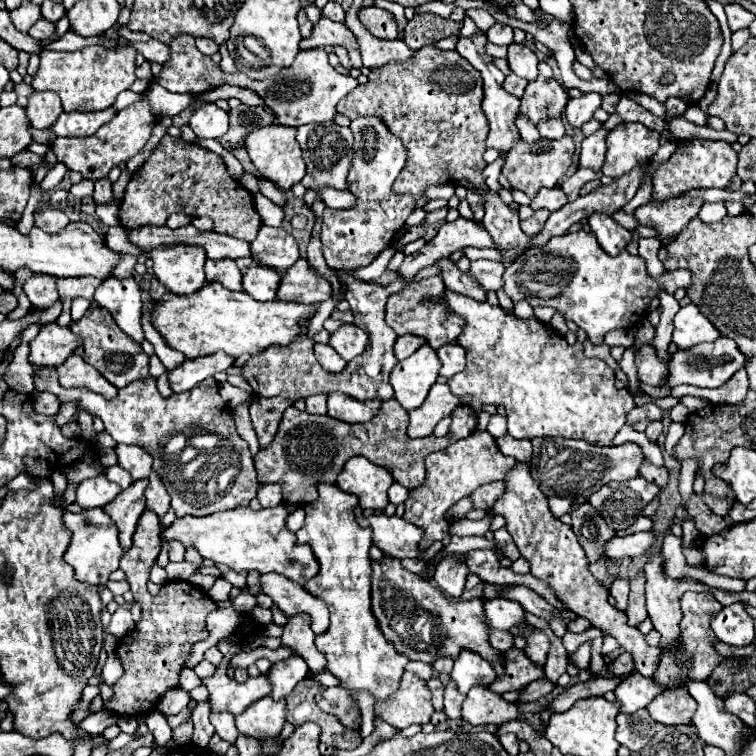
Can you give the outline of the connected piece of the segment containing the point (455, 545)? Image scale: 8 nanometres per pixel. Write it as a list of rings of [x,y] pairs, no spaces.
[[[451,536],[451,542],[441,552],[469,552],[469,550],[493,550],[495,554],[503,554],[495,540],[487,540],[485,536]]]

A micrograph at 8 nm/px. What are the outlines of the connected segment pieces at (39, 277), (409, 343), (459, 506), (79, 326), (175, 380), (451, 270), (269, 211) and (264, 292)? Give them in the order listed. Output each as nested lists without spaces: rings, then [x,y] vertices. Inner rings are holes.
[[[33,274],[23,284],[23,290],[35,309],[49,308],[59,298],[55,278],[47,274]]]
[[[405,334],[405,336],[397,338],[397,342],[395,342],[395,354],[399,356],[399,360],[405,360],[405,358],[409,358],[419,346],[423,346],[423,344],[427,344],[427,342],[425,342],[421,336]]]
[[[467,496],[467,498],[461,498],[451,510],[447,510],[447,518],[453,518],[453,520],[455,520],[455,518],[463,518],[471,508],[473,508],[471,498],[469,498],[469,496]]]
[[[91,308],[83,314],[83,318],[69,324],[69,330],[81,340],[81,346],[75,352],[85,358],[93,368],[97,368],[113,386],[125,388],[135,380],[145,380],[149,376],[149,356],[143,352],[141,344],[131,340],[121,328],[117,328],[113,316],[107,310]]]
[[[221,352],[211,354],[211,356],[203,356],[203,358],[187,358],[181,366],[177,366],[175,370],[169,372],[169,386],[173,392],[187,392],[191,388],[195,388],[199,382],[203,382],[205,378],[223,372],[227,368],[233,366],[235,360],[231,360],[231,356],[223,356]]]
[[[441,258],[435,262],[441,268],[441,278],[445,282],[445,286],[457,294],[475,298],[475,300],[485,300],[485,290],[481,290],[475,280],[471,280],[471,276],[467,276],[465,272],[461,272],[449,258]]]
[[[253,194],[253,202],[255,202],[255,210],[261,216],[263,224],[267,224],[267,226],[281,226],[281,222],[283,222],[283,208],[281,206],[273,204],[263,194]]]
[[[255,264],[243,276],[243,290],[249,292],[255,300],[267,302],[267,300],[275,300],[279,282],[281,282],[281,274],[275,268]]]

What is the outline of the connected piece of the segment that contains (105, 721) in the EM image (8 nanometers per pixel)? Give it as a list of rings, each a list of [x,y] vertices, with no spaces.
[[[99,710],[97,714],[91,714],[87,716],[85,720],[81,720],[77,726],[83,730],[83,732],[89,732],[89,734],[103,734],[103,730],[111,724],[117,722],[117,714],[111,714],[107,710]]]

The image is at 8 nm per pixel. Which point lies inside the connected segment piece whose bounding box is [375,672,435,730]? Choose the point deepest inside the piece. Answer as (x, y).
(412, 705)

